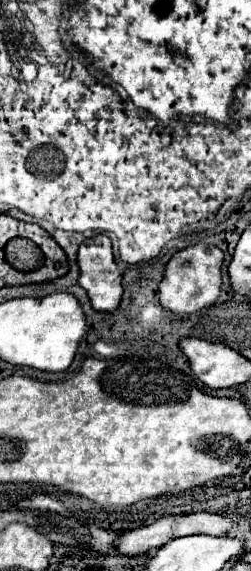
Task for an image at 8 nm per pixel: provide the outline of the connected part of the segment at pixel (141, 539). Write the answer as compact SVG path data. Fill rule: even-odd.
M188 513L188 515L164 515L158 521L154 521L152 525L144 525L144 527L136 527L130 531L124 531L120 537L116 537L114 547L122 553L122 555L142 555L148 553L148 549L160 549L164 547L168 541L178 539L178 537L186 537L186 535L226 535L230 529L234 527L234 523L228 517L222 515L212 515L212 513Z

